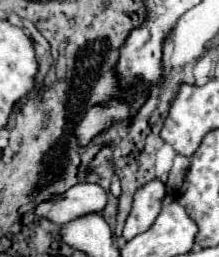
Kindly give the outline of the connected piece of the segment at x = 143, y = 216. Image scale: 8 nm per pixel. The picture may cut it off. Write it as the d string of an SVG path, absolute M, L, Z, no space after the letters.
M159 179L149 181L135 193L133 209L131 209L125 229L123 229L125 241L133 239L139 233L145 233L153 225L153 221L157 219L157 215L161 211L163 197L165 197L165 185Z

